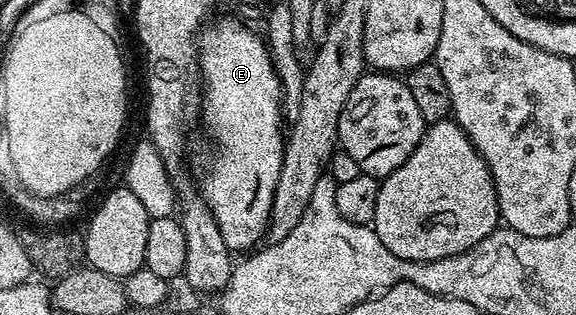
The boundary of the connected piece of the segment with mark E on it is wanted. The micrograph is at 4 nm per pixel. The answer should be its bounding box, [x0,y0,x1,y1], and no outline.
[199,19,287,253]

